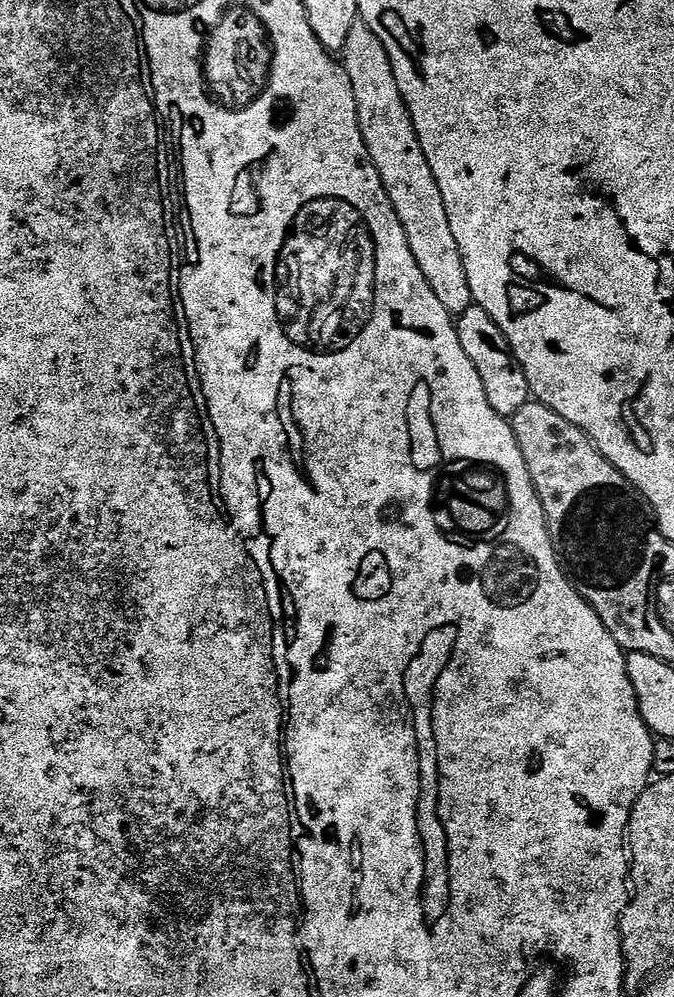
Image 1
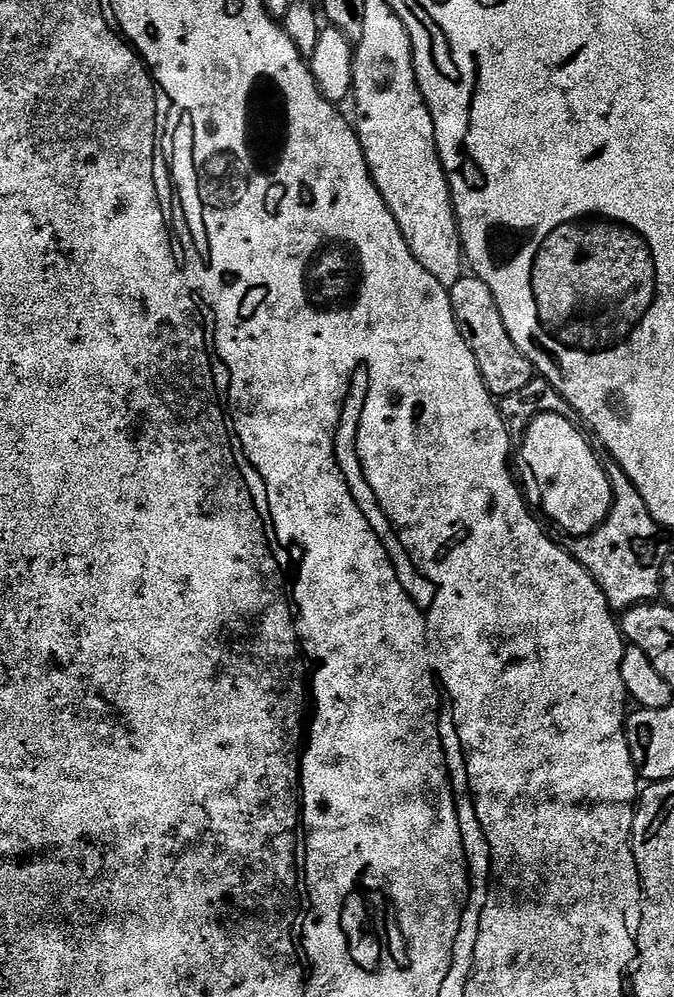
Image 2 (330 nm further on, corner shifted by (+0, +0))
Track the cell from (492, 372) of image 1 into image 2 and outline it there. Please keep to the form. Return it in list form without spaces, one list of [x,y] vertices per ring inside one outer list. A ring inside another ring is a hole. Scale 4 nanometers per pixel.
[[[474,274],[461,275],[457,284],[451,285],[452,313],[456,319],[456,331],[464,339],[464,347],[472,355],[478,366],[488,391],[493,397],[509,396],[514,390],[522,390],[526,382],[534,379],[534,369],[530,361],[514,346],[504,325],[502,314],[490,294],[490,286]]]

